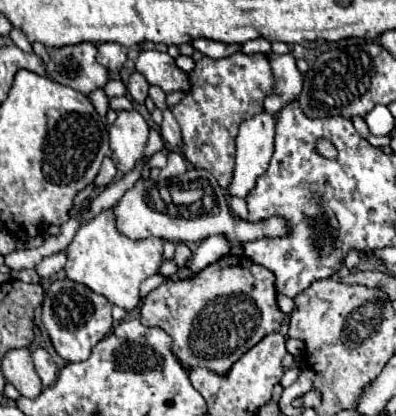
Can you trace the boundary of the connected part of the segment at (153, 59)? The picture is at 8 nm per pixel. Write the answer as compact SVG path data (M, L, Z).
M159 50L141 52L137 56L135 70L143 74L149 84L159 86L163 92L175 92L175 90L187 92L191 88L187 74L181 68L177 68L175 60L167 52Z

